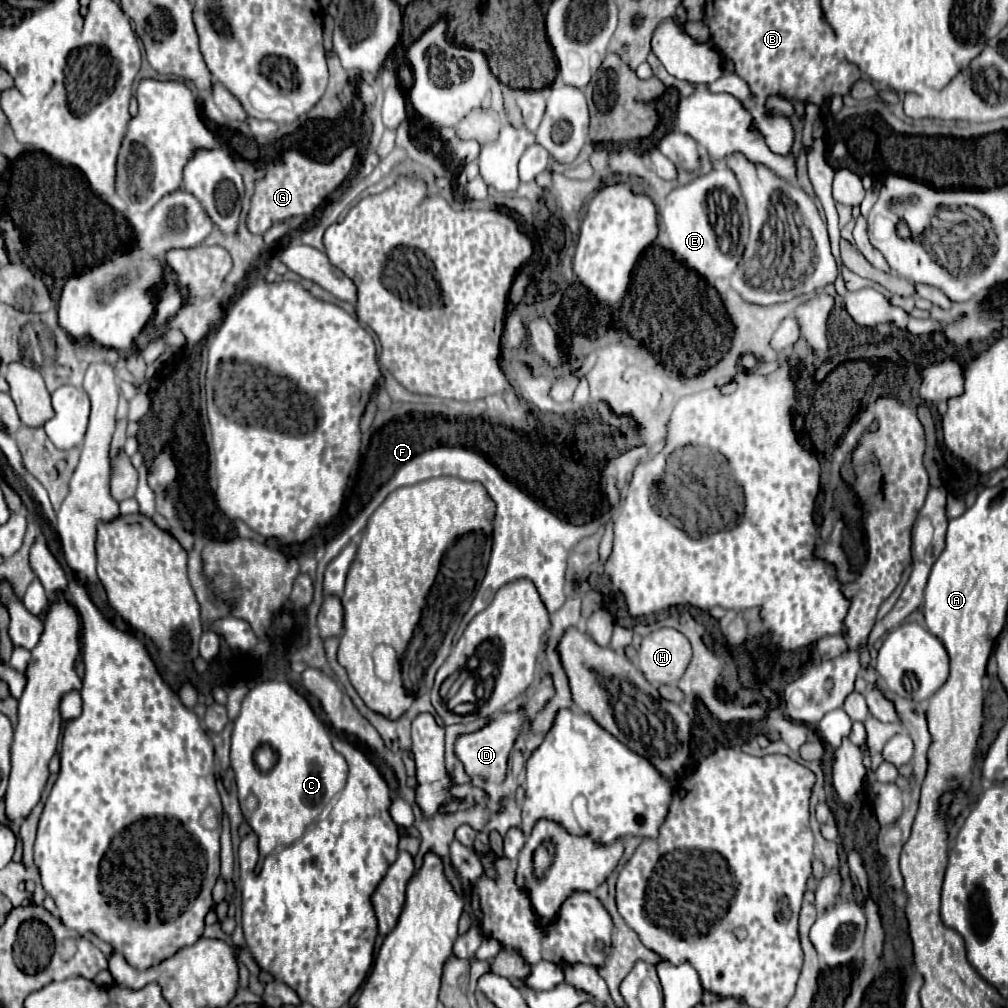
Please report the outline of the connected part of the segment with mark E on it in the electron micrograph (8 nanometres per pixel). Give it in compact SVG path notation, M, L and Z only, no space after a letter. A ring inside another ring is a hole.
M717 168L717 170L711 170L709 174L703 174L703 176L697 176L695 180L683 184L683 186L677 186L665 200L665 208L659 212L659 226L661 230L667 234L669 242L671 242L671 248L673 252L693 270L697 270L703 278L729 278L735 268L737 268L737 262L741 258L741 250L743 246L747 244L747 236L749 236L749 220L747 220L747 208L745 208L745 200L743 200L743 194L739 190L739 182L735 178L735 174L729 170L729 168ZM713 188L723 188L725 192L729 192L729 196L735 198L735 208L739 212L739 218L741 218L741 238L739 238L739 248L735 254L725 254L721 252L719 244L717 244L717 234L707 218L707 192L713 190Z

